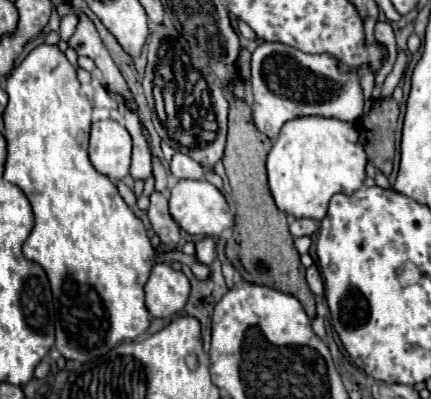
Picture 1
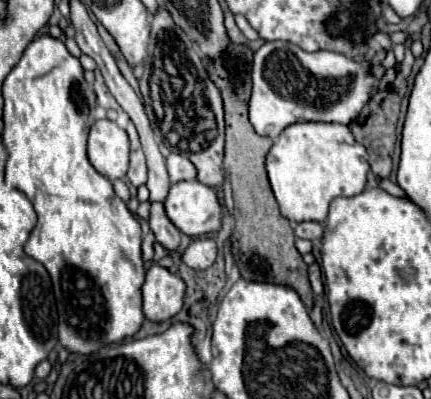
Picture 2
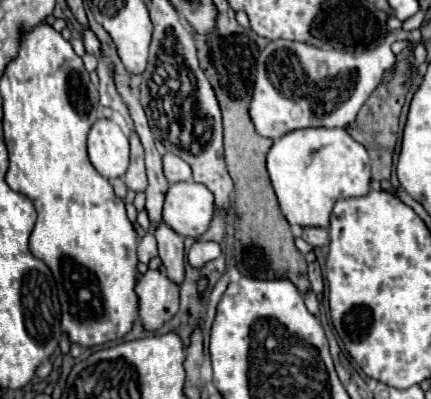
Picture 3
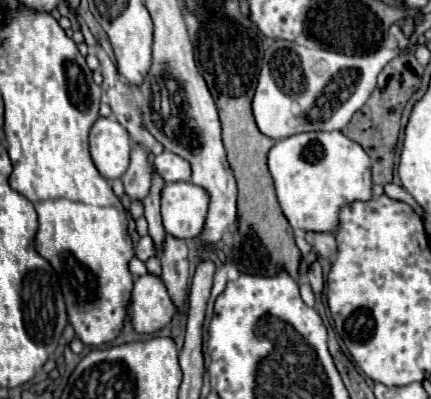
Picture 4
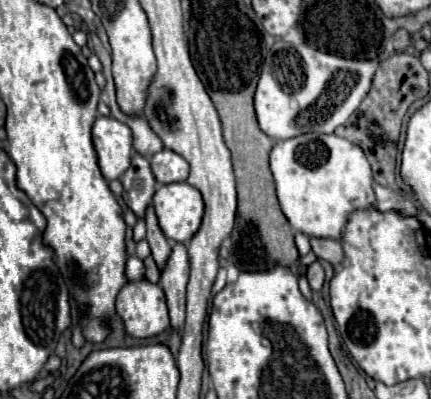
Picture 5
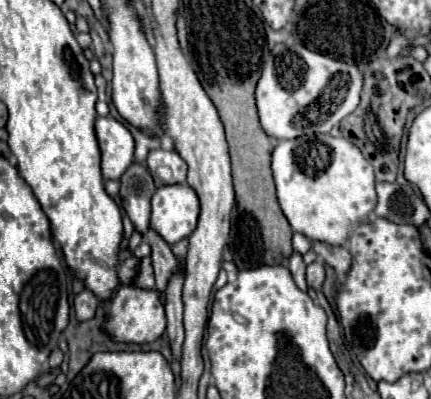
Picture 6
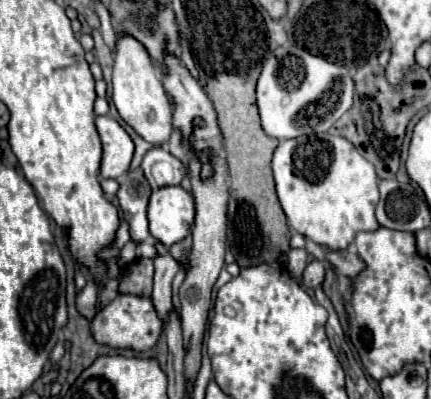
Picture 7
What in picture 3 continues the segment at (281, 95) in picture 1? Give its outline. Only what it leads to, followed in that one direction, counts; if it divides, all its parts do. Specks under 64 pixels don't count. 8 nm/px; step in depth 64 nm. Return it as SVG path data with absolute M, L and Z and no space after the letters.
M272 40L258 56L256 64L256 84L254 94L250 102L250 118L256 126L256 132L260 136L278 140L290 130L296 128L310 128L310 126L348 126L358 110L364 106L372 90L380 84L382 74L386 68L392 68L396 62L394 52L390 50L390 44L382 44L380 48L360 54L360 56L348 56L334 48L314 48L302 42L290 42L290 40Z

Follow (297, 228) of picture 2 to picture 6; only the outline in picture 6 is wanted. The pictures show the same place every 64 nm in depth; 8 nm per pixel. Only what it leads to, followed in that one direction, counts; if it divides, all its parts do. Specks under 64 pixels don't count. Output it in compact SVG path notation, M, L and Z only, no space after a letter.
M312 242L314 252L322 256L338 274L346 274L350 268L350 252L344 246L332 246L326 242Z

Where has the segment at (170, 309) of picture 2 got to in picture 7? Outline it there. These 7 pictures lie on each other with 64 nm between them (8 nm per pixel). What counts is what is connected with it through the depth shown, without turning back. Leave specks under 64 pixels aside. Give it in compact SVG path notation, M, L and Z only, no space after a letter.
M122 292L104 306L92 320L92 332L96 342L108 344L114 348L134 348L134 350L148 350L156 344L164 330L164 322L160 320L152 298L148 296L124 296Z

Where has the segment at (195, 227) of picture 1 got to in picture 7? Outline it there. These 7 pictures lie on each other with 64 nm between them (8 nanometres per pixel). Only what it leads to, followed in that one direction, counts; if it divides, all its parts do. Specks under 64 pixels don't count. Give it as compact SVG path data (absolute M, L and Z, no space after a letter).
M164 186L152 192L148 206L150 234L166 248L190 234L194 224L194 196L182 186Z

